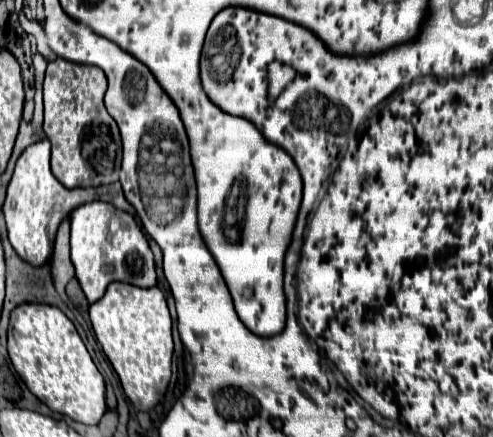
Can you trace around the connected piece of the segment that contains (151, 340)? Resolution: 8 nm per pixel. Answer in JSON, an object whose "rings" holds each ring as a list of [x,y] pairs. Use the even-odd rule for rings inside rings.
{"rings":[[[120,281],[110,283],[106,295],[90,305],[90,321],[130,403],[142,411],[152,409],[168,389],[174,353],[172,319],[160,287],[142,289]]]}

